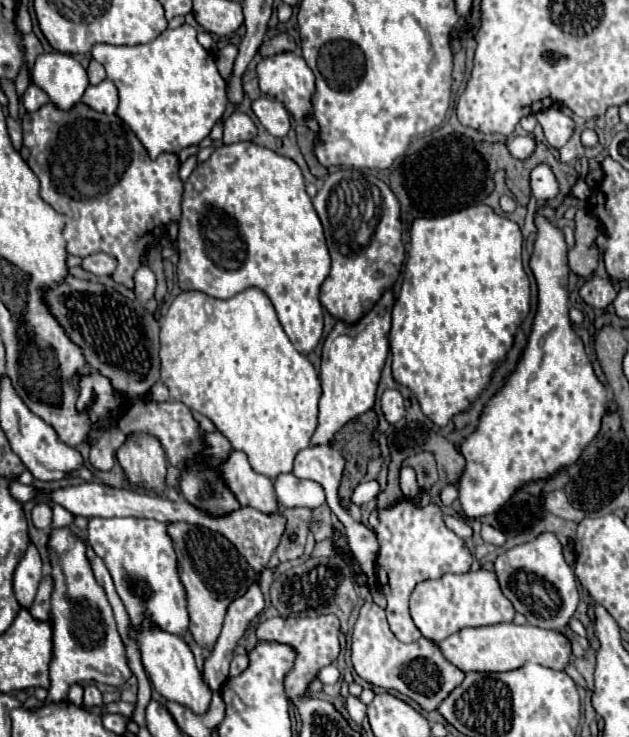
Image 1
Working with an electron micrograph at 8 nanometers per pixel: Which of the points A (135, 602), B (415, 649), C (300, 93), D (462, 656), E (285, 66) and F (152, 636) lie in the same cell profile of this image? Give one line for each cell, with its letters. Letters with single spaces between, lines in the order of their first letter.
A
B
C E
D
F

